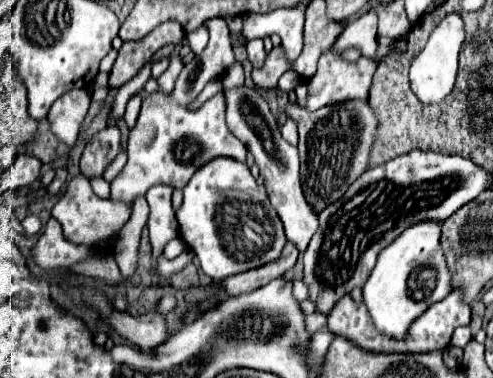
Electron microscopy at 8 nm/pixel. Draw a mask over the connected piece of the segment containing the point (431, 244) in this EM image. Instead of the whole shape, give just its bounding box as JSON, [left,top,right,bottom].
[363,222,451,338]

